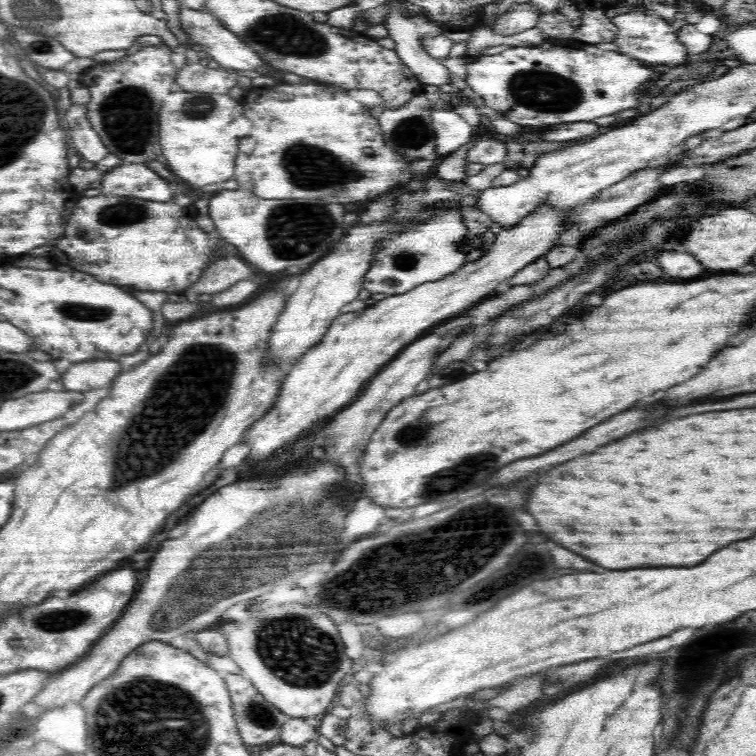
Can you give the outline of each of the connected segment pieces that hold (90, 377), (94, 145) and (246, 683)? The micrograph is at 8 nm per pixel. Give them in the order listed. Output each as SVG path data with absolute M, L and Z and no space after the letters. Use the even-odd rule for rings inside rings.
M93 360L84 361L80 364L72 364L70 368L61 375L60 382L64 383L66 390L76 392L88 392L98 390L110 384L110 380L122 370L118 361Z
M72 106L66 114L66 124L70 128L70 142L74 144L74 148L78 150L78 154L88 160L88 162L98 162L104 156L108 156L108 150L104 148L102 139L94 128L90 126L88 118L86 118L86 108L84 106Z
M229 674L223 679L231 696L231 705L243 741L248 746L281 742L280 728L288 722L289 716L268 702L244 675ZM268 718L272 718L272 734L266 728Z

